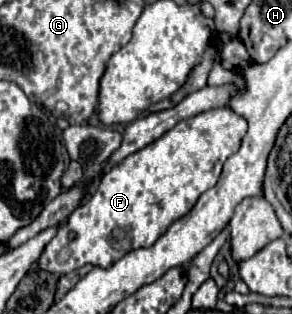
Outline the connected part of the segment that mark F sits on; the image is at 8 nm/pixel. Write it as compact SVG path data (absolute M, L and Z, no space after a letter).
M226 106L212 108L178 122L172 130L162 134L158 140L130 154L122 164L114 166L108 174L102 176L94 196L88 198L84 204L80 204L68 216L66 226L62 224L58 230L58 236L44 248L38 260L38 268L52 274L68 274L84 264L106 268L114 260L118 260L118 256L124 256L130 250L154 244L154 240L158 240L158 236L162 236L172 222L176 222L178 218L182 218L184 214L192 210L200 194L216 186L222 172L222 164L226 162L228 156L238 152L240 142L246 136L246 130L248 130L246 120Z

